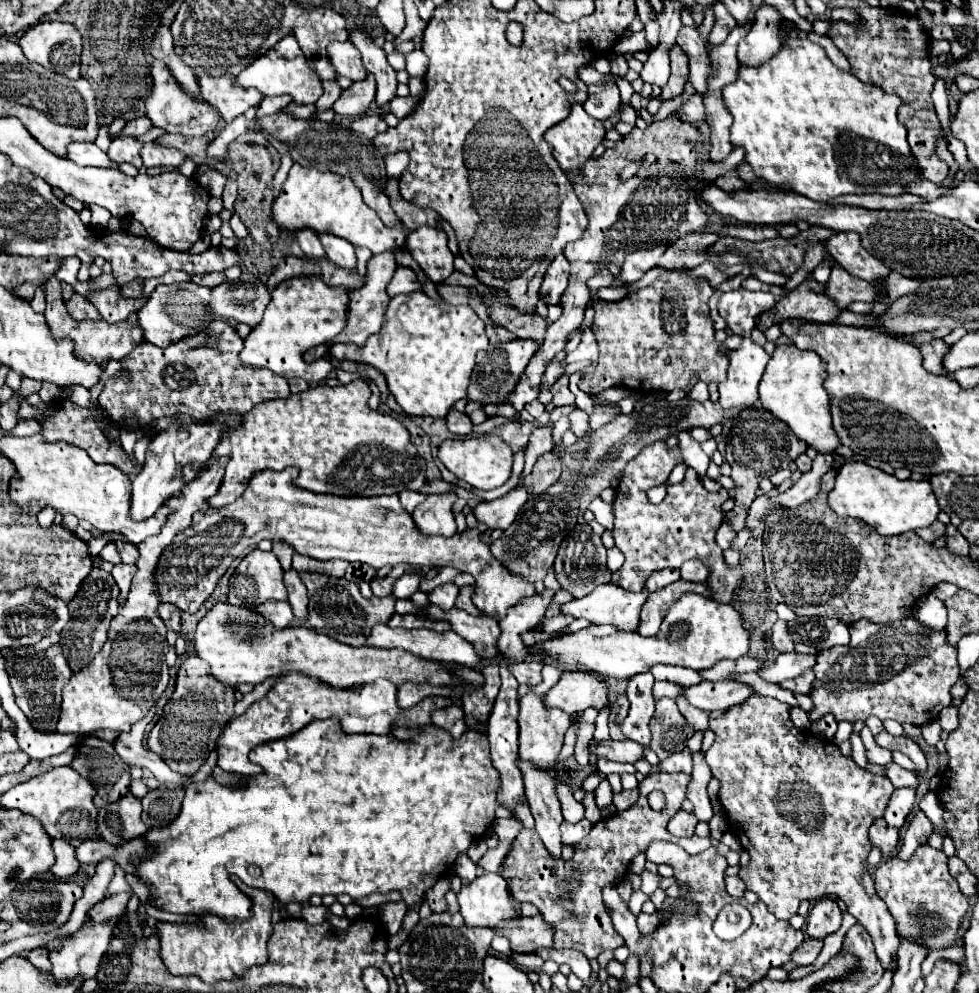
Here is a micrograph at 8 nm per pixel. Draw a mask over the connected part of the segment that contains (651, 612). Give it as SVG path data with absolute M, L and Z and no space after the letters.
M675 581L655 593L649 595L649 599L645 601L643 605L643 613L641 613L641 625L639 625L639 631L641 635L645 637L653 637L657 635L659 631L659 625L663 623L669 607L681 597L681 593L685 591L693 591L693 593L703 593L703 595L709 595L711 597L711 589L707 587L707 581L703 583L691 583L691 581Z

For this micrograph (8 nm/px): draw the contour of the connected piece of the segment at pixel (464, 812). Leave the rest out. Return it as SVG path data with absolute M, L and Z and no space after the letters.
M327 719L327 721L313 721L295 735L283 737L279 741L263 743L255 747L251 753L251 761L261 765L265 769L263 775L255 775L245 781L245 787L227 787L219 785L213 777L207 777L203 783L193 783L185 789L185 801L179 817L163 827L163 829L149 829L147 831L147 843L155 845L155 857L145 859L137 875L145 879L157 895L153 895L153 905L169 911L169 913L183 913L183 915L203 915L203 913L215 913L223 919L249 919L251 917L251 899L239 891L239 887L231 881L231 871L235 869L247 869L249 863L257 863L261 871L265 871L263 889L271 891L281 905L287 905L291 901L307 901L311 895L339 895L347 893L351 899L361 899L371 893L389 893L389 891L401 891L403 899L411 907L413 903L421 901L427 889L435 885L439 877L449 873L453 869L453 863L459 853L465 853L469 845L487 831L491 831L495 821L495 809L499 807L497 791L499 791L499 773L495 771L491 759L489 759L489 741L487 735L465 731L459 739L453 739L447 731L435 725L423 727L415 739L401 741L395 735L347 735L339 727L339 719Z

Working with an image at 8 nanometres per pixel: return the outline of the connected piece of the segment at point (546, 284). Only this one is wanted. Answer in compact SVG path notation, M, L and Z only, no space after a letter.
M561 253L551 261L545 281L541 285L541 291L543 291L543 297L547 299L547 303L559 303L561 291L567 289L567 277L569 277L569 261Z

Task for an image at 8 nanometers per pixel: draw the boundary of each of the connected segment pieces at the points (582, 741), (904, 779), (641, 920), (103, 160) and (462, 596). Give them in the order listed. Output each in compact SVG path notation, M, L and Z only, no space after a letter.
M581 719L575 721L575 729L577 729L577 741L575 741L575 761L585 767L587 765L587 747L589 747L589 741L593 737L593 725L591 723L583 723Z
M895 763L885 765L885 775L889 777L889 781L891 781L895 787L905 787L905 785L917 787L917 785L919 785L919 779L917 779L917 775L915 775L913 771L907 771L907 769L903 769L903 767L895 765Z
M639 913L637 925L639 925L639 931L641 931L641 933L651 933L651 931L659 925L659 913L653 913L653 915Z
M71 143L67 145L67 159L77 165L91 165L91 167L109 167L111 159L103 153L95 143Z
M469 585L469 587L461 587L461 591L459 591L459 595L457 595L457 601L455 601L455 607L467 611L469 615L483 615L483 613L473 605L473 601L471 601L473 591L475 591L475 587L471 587L471 585Z

